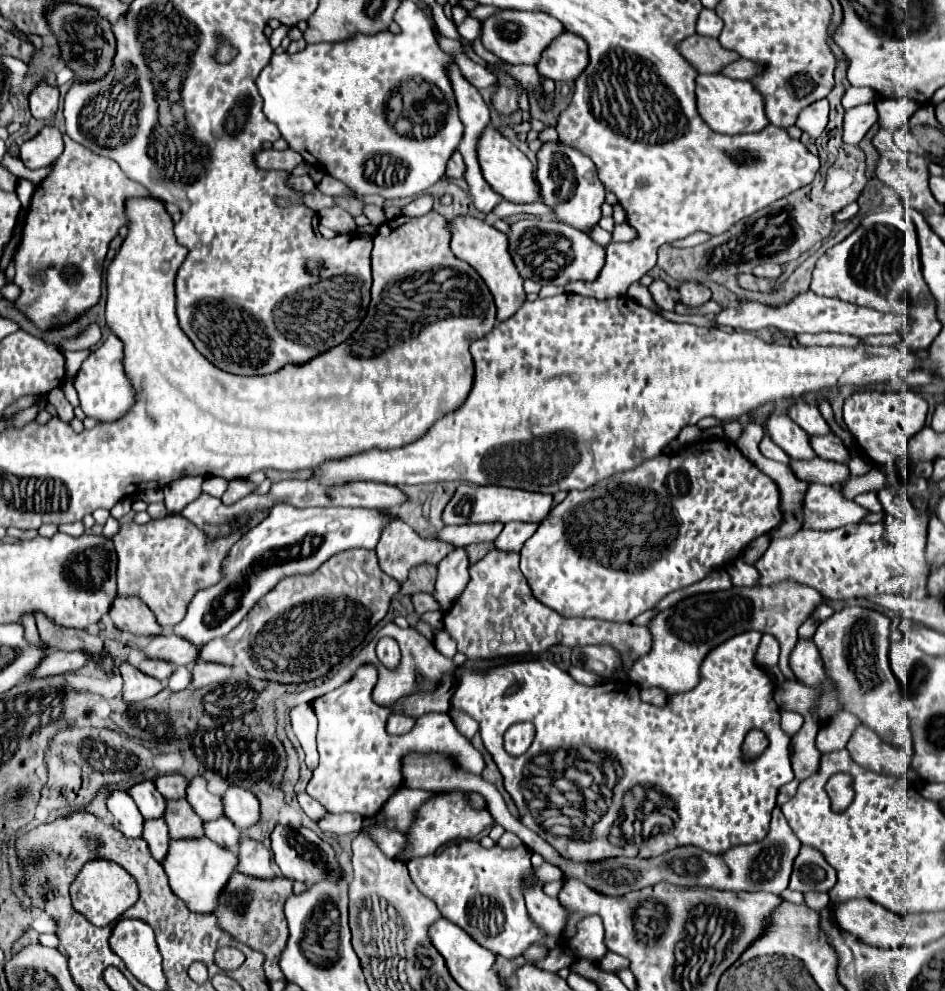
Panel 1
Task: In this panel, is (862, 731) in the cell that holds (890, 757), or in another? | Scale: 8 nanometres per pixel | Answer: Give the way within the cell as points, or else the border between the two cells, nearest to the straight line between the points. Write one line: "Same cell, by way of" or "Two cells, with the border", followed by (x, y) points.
Same cell, by way of (867, 754)

